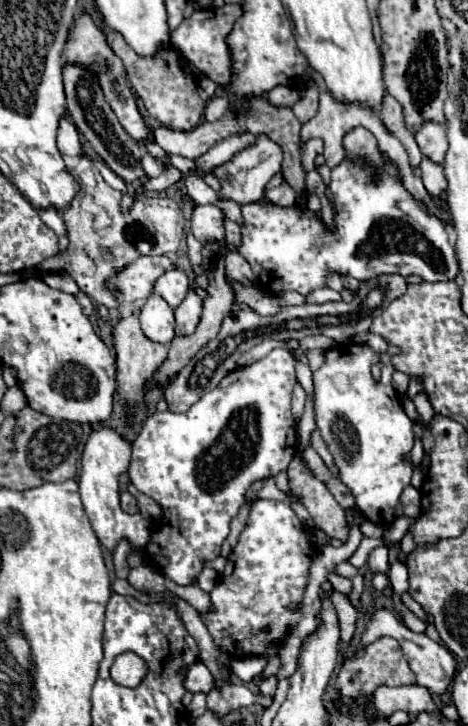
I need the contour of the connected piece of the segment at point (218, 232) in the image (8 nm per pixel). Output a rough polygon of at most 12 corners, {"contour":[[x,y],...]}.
{"contour":[[196,206],[192,230],[198,242],[226,244],[224,212]]}

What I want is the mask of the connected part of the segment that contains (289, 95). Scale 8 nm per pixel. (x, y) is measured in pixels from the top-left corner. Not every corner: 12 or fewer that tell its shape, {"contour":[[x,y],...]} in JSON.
{"contour":[[282,86],[268,92],[274,106],[292,106],[300,94],[296,88]]}

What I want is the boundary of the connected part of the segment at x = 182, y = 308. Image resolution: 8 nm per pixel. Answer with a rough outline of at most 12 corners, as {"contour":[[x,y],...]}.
{"contour":[[196,284],[174,310],[176,336],[188,336],[198,326],[202,300]]}

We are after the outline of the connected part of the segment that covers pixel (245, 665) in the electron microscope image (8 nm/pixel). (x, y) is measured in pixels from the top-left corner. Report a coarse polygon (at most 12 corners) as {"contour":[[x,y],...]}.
{"contour":[[264,656],[232,660],[232,674],[250,682],[266,668]]}

